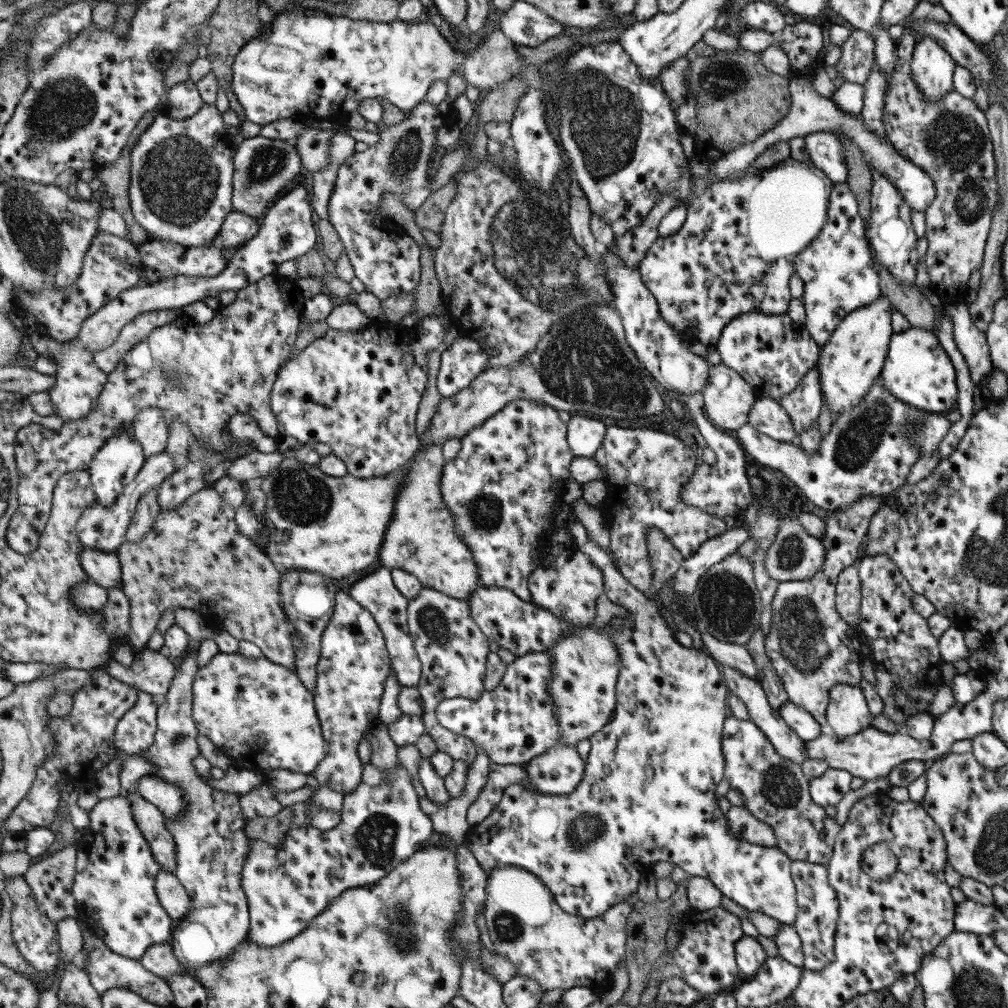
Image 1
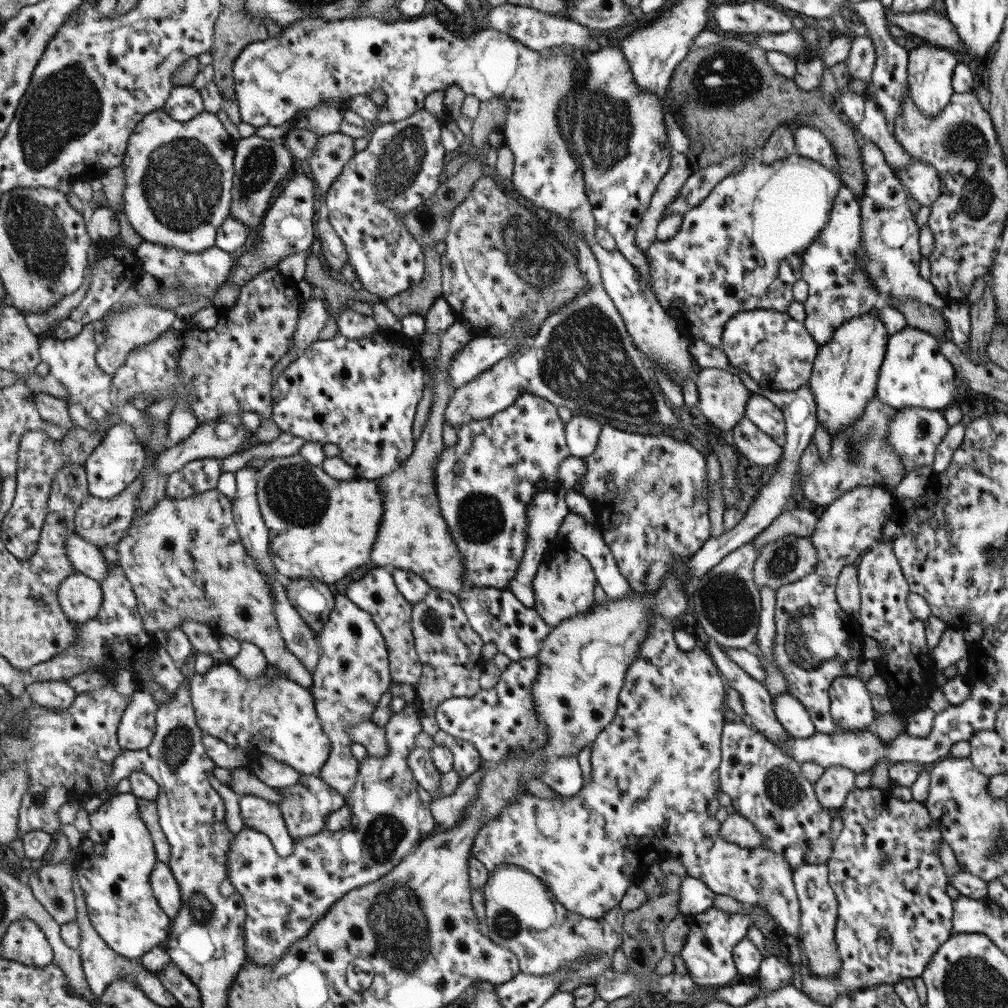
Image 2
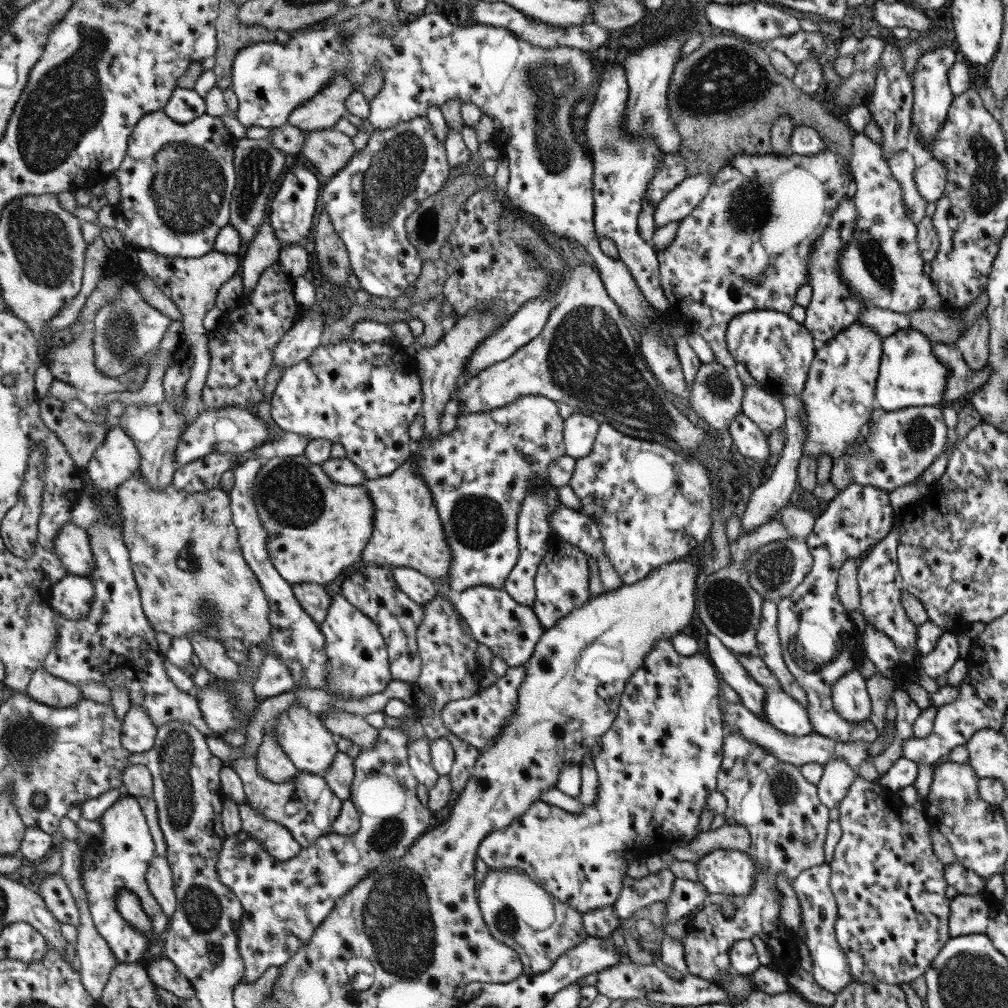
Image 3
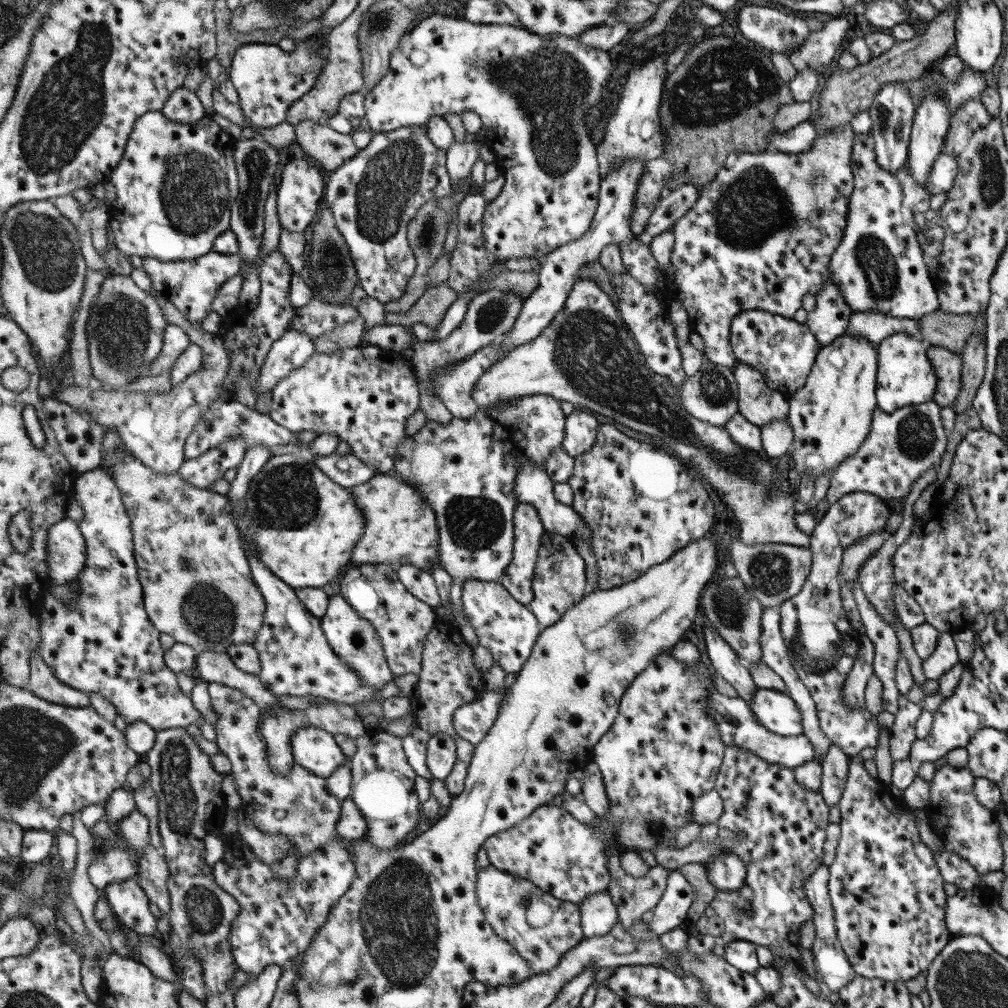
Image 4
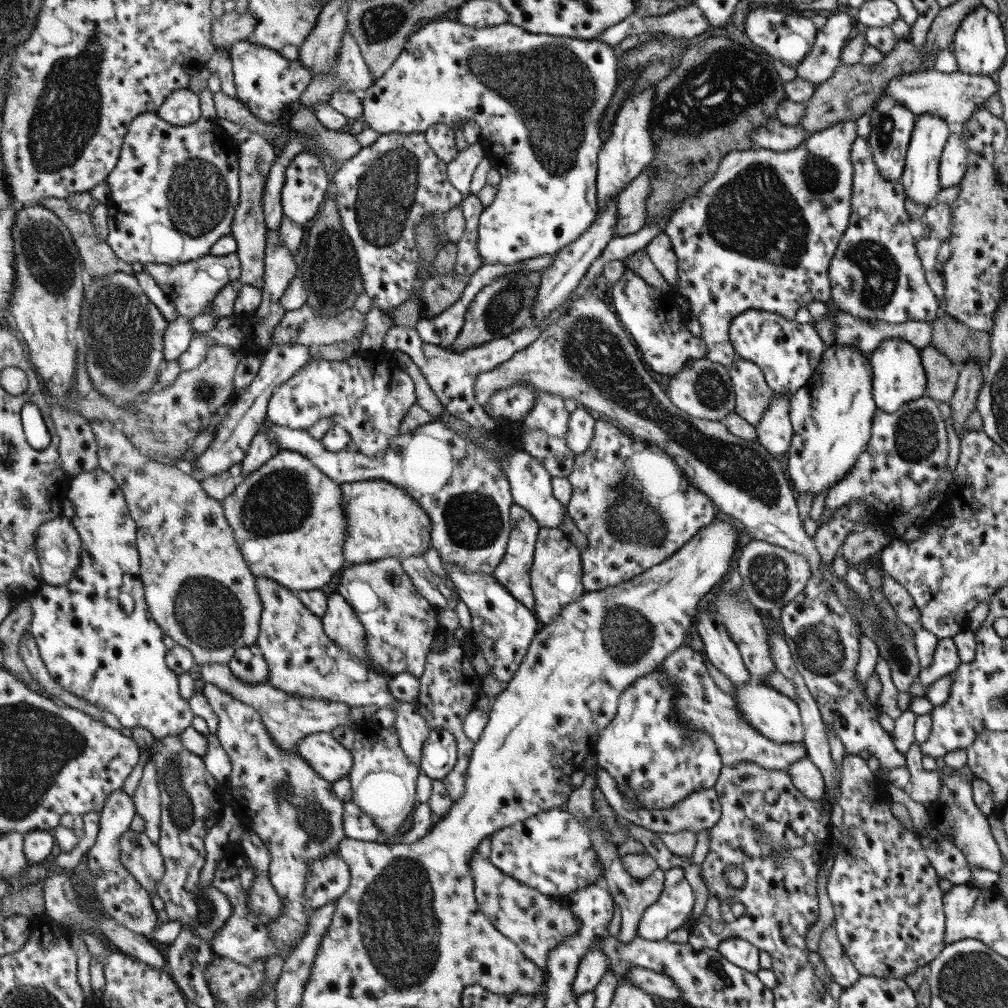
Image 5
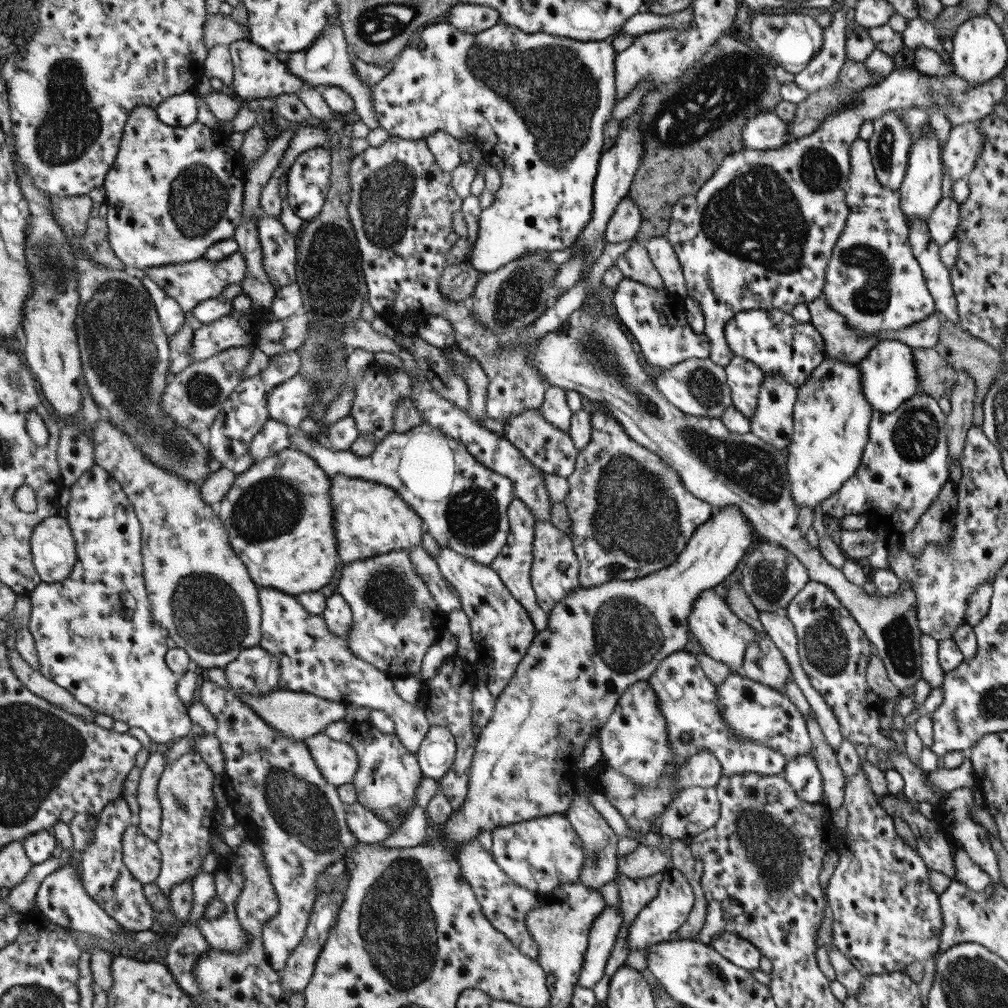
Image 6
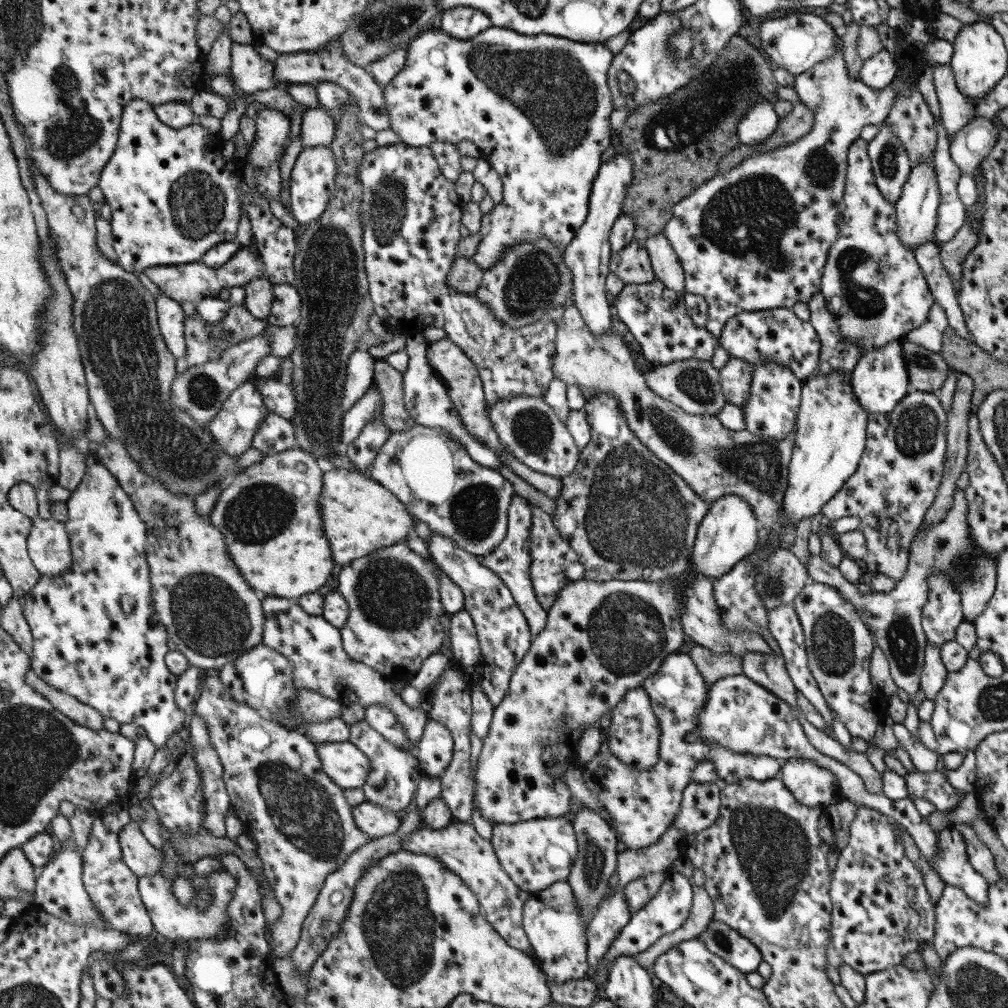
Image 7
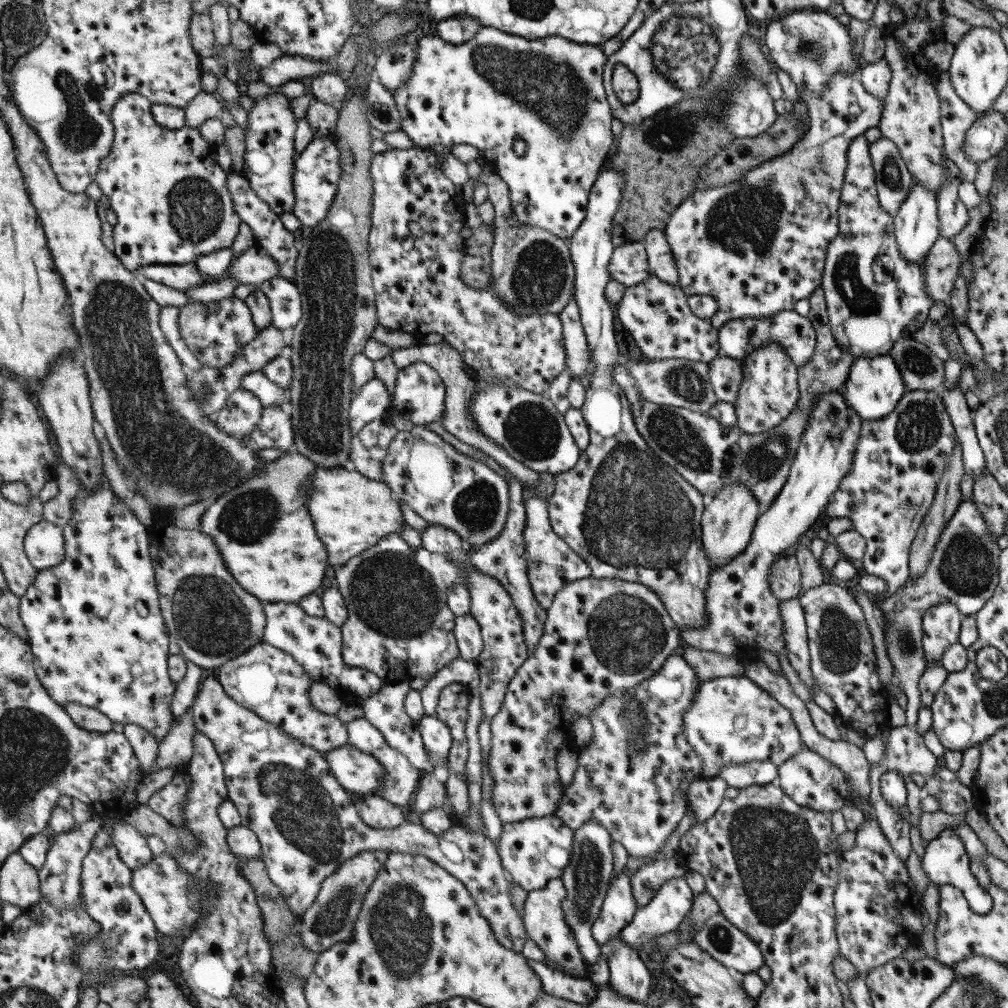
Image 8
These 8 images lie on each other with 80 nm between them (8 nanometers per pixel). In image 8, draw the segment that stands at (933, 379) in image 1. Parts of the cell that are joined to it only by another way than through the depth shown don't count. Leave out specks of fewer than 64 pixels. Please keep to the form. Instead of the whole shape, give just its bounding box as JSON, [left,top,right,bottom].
[840,352,906,421]

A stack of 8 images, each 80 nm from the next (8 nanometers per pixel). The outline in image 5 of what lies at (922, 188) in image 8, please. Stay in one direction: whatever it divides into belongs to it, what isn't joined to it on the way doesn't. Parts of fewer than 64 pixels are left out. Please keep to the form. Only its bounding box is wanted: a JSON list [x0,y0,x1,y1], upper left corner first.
[899,113,952,207]

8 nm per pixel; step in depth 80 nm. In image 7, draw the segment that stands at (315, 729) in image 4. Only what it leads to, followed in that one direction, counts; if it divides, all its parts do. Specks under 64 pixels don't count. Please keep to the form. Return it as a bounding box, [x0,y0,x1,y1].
[319,742,374,790]

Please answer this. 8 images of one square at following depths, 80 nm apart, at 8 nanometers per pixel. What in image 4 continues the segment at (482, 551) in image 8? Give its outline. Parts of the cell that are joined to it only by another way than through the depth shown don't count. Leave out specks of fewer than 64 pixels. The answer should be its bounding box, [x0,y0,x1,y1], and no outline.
[499,502,545,606]

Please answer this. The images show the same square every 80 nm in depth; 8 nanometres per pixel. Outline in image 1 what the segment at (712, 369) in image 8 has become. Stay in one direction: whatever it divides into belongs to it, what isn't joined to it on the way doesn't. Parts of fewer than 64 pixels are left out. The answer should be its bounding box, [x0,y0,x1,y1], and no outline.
[748,395,796,443]

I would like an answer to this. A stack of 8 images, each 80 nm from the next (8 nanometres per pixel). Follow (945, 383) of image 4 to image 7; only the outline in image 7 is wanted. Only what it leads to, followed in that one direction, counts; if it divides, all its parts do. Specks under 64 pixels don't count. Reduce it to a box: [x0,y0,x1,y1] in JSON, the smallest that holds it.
[901,341,948,394]

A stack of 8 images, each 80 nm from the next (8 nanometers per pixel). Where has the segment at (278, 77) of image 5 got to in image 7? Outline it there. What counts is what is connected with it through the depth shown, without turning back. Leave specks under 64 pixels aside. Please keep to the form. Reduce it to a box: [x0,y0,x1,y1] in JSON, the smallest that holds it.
[232,41,290,95]

